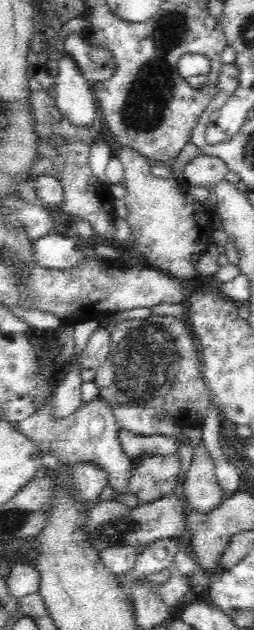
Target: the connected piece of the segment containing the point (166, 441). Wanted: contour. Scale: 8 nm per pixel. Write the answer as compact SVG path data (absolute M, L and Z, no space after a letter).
M121 430L119 442L123 446L123 452L129 458L139 458L143 454L161 454L161 456L175 456L179 458L179 438L175 436L135 436L131 432Z

